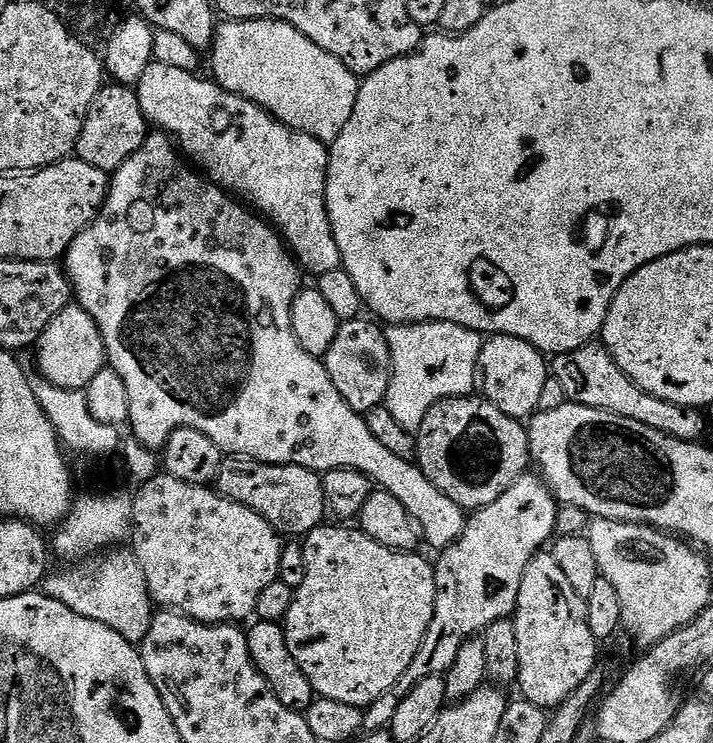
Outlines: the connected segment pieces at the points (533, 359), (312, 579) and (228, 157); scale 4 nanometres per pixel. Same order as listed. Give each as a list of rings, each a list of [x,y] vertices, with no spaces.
[[[489,335],[478,354],[476,378],[479,395],[498,406],[502,414],[510,414],[510,418],[521,422],[527,421],[537,411],[538,398],[549,375],[550,364],[545,353],[539,352],[522,338]]]
[[[321,526],[303,537],[306,554],[306,579],[294,589],[290,614],[283,620],[286,646],[294,654],[294,662],[302,666],[302,674],[310,678],[313,693],[319,698],[334,698],[355,708],[367,709],[406,674],[406,666],[414,662],[422,638],[434,618],[436,570],[415,551],[398,552],[370,538],[359,527]]]
[[[153,62],[146,66],[142,78],[134,85],[138,106],[142,106],[142,114],[149,125],[171,136],[179,151],[190,158],[207,179],[233,197],[247,202],[277,229],[305,273],[312,272],[313,277],[318,277],[341,267],[338,242],[334,242],[326,206],[329,149],[310,134],[288,128],[281,120],[273,120],[264,108],[226,91],[215,79],[207,79],[199,80],[194,73],[176,64]]]

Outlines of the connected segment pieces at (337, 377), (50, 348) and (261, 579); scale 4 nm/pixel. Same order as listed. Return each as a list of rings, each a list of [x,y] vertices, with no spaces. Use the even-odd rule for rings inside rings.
[[[364,319],[343,321],[330,350],[322,357],[330,382],[334,382],[334,390],[338,390],[346,406],[358,414],[366,414],[383,405],[392,377],[390,346],[385,329],[375,319]]]
[[[75,302],[62,309],[58,318],[46,326],[34,345],[35,352],[36,364],[40,367],[39,375],[56,388],[75,392],[87,388],[88,383],[106,366],[108,358],[94,318],[90,318],[90,314],[86,314],[86,310],[82,310]]]
[[[157,474],[137,488],[132,496],[130,551],[146,578],[153,605],[182,612],[200,624],[236,624],[251,617],[262,590],[278,579],[281,533],[262,514],[254,514],[254,510],[202,484],[178,482],[173,476]]]

